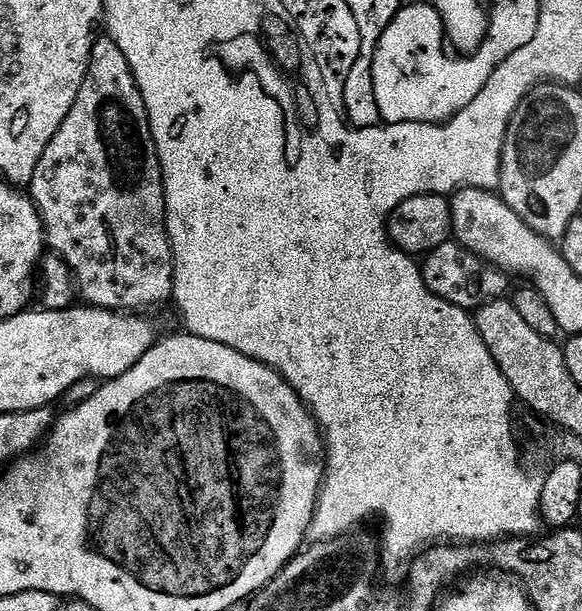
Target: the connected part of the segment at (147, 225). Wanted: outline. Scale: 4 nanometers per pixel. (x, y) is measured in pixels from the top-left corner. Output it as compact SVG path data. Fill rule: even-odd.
M100 36L92 43L92 60L88 63L88 73L85 76L81 90L74 100L69 114L65 116L63 124L58 128L55 136L49 140L48 147L38 160L30 183L30 197L36 203L36 210L40 219L44 221L46 246L53 255L59 256L74 275L74 286L85 303L101 310L115 310L117 312L144 312L147 306L156 306L159 302L168 302L172 292L172 245L168 243L168 232L162 221L164 212L164 190L158 169L158 163L150 149L150 134L142 121L144 101L140 98L140 90L132 79L132 70L128 61L118 48L116 42Z

